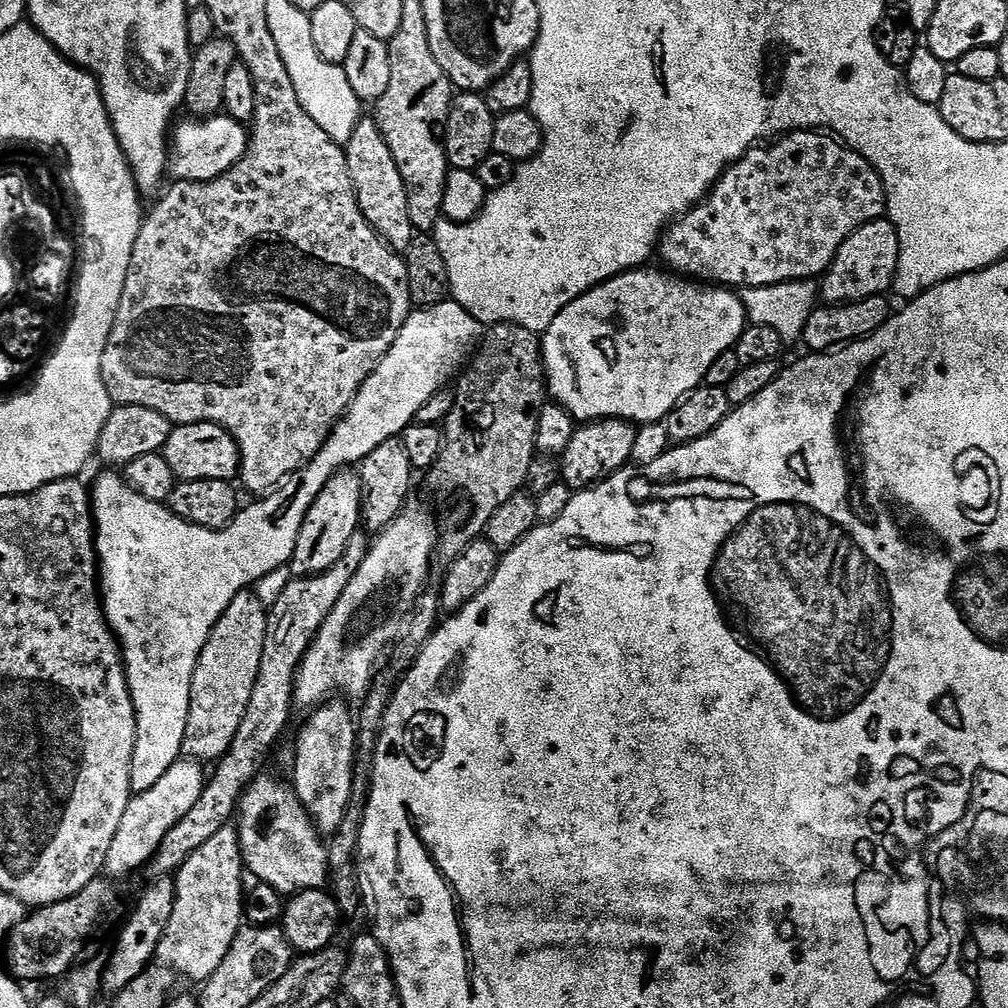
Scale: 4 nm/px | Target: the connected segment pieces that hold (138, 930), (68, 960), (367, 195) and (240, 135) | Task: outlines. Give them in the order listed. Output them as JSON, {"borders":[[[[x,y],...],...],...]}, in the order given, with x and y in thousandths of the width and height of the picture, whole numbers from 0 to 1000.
{"borders":[[[[158,872],[155,878],[140,891],[131,905],[131,910],[123,917],[123,922],[115,929],[115,938],[111,940],[111,953],[105,956],[105,980],[114,986],[125,982],[133,970],[137,970],[147,961],[157,942],[157,935],[161,935],[161,927],[165,927],[165,919],[169,919],[169,907],[173,907],[175,894],[175,878],[170,872]]],[[[96,871],[89,875],[75,889],[57,897],[40,899],[36,905],[27,908],[24,916],[12,922],[7,934],[8,960],[17,973],[56,972],[66,969],[76,959],[79,947],[87,937],[87,932],[99,921],[99,916],[107,917],[119,901],[115,898],[115,881],[107,871]]],[[[372,118],[356,119],[347,141],[340,144],[340,148],[355,204],[363,220],[367,220],[367,224],[390,249],[404,251],[411,237],[411,227],[407,220],[403,185],[399,181],[399,173],[395,173],[395,161],[391,161],[391,153],[387,153],[387,145],[383,145],[383,137],[379,137],[379,129],[375,129]]],[[[225,113],[207,115],[204,119],[187,117],[184,120],[184,123],[176,122],[169,135],[169,171],[172,176],[175,174],[176,180],[211,179],[233,167],[234,162],[244,153],[248,138],[247,128],[234,119],[229,119]]]]}

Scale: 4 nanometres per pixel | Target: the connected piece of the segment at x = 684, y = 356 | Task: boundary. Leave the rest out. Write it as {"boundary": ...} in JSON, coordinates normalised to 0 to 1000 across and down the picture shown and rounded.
{"boundary":[[[628,268],[626,270],[617,270],[614,274],[608,276],[608,278],[602,278],[600,282],[595,282],[591,286],[587,286],[580,292],[580,294],[574,294],[569,300],[565,300],[565,304],[562,304],[554,312],[554,315],[550,315],[548,320],[543,327],[538,331],[538,344],[540,346],[540,376],[542,378],[542,389],[545,394],[551,400],[555,401],[556,404],[561,405],[563,410],[566,411],[567,416],[572,419],[622,419],[624,421],[630,421],[632,423],[638,423],[640,421],[654,421],[668,407],[671,406],[671,402],[676,397],[680,396],[684,391],[690,388],[691,385],[695,384],[699,380],[704,363],[713,355],[717,349],[724,349],[729,346],[732,335],[737,331],[740,324],[740,311],[738,309],[738,299],[729,289],[723,288],[718,284],[699,284],[694,280],[688,280],[683,276],[676,276],[671,272],[664,272],[662,269],[659,270],[643,270],[644,268]]]}

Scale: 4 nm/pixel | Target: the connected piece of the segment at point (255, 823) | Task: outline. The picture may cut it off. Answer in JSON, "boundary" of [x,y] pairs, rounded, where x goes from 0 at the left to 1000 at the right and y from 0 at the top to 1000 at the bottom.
{"boundary":[[[266,768],[259,769],[244,783],[242,791],[238,794],[236,817],[237,813],[236,836],[242,851],[242,859],[249,868],[250,865],[254,868],[253,872],[257,876],[272,879],[272,883],[280,887],[307,885],[309,881],[320,882],[326,876],[326,838],[289,777],[273,778]]]}

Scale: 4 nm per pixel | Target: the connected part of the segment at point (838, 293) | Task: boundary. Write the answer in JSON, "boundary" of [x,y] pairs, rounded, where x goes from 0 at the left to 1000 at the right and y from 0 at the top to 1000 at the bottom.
{"boundary":[[[874,216],[855,224],[831,248],[827,260],[815,275],[812,290],[816,301],[821,304],[844,302],[848,298],[858,298],[864,294],[876,294],[888,283],[893,241],[891,228],[884,218]]]}

